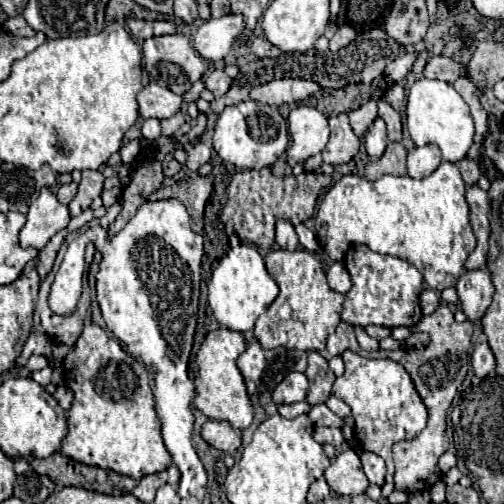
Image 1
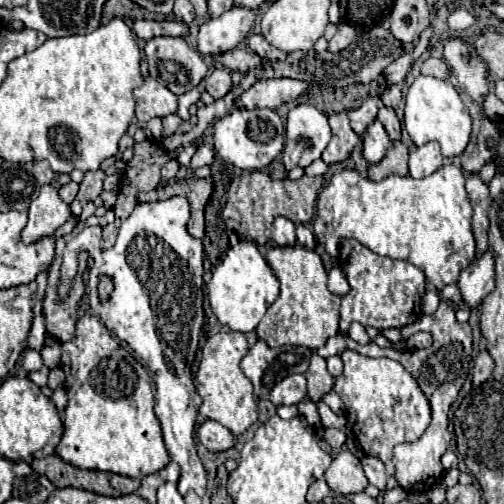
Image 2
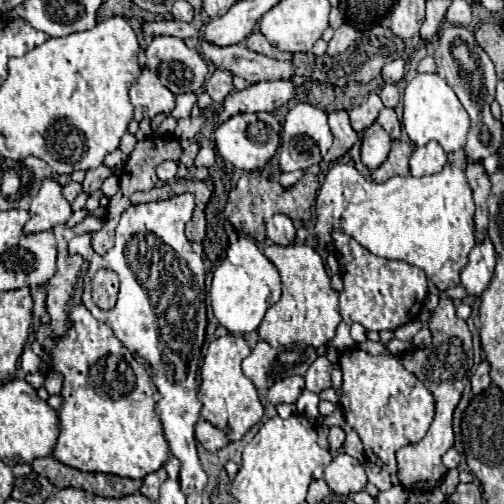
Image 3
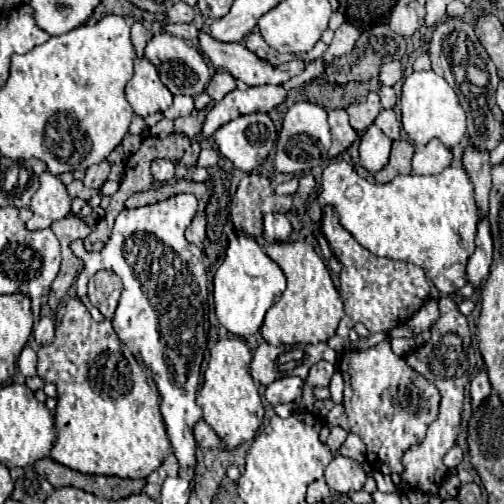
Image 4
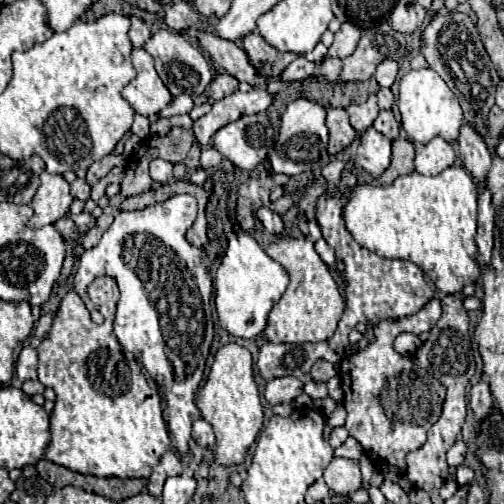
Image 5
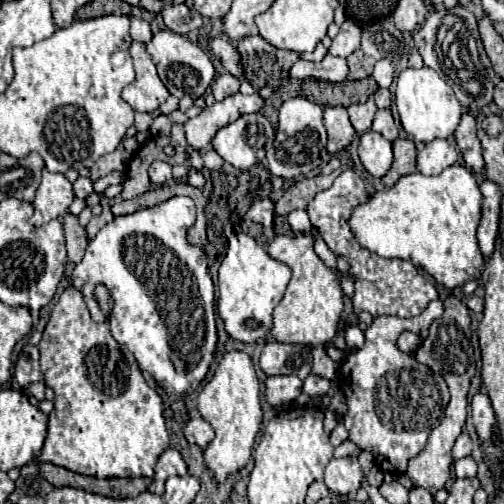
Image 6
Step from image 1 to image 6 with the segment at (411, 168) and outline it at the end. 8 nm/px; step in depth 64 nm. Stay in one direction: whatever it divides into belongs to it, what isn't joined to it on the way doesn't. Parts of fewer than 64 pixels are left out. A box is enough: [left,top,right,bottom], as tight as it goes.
[418,138,458,176]

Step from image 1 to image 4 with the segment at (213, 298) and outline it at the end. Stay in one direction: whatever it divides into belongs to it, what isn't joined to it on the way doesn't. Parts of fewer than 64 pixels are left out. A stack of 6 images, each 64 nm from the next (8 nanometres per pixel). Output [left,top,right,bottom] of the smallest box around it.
[214,234,286,338]

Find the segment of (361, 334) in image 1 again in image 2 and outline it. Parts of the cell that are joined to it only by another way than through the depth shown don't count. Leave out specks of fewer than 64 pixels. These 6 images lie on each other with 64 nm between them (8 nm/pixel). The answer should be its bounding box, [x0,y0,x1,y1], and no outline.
[348,322,370,344]

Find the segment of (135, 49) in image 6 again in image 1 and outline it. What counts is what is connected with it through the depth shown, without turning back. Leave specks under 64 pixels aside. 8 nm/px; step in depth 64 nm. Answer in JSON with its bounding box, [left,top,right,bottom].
[138,82,182,120]

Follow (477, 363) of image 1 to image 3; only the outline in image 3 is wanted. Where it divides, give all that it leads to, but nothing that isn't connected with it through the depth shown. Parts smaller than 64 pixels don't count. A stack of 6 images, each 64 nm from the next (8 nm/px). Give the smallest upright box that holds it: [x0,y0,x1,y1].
[472,362,490,396]

